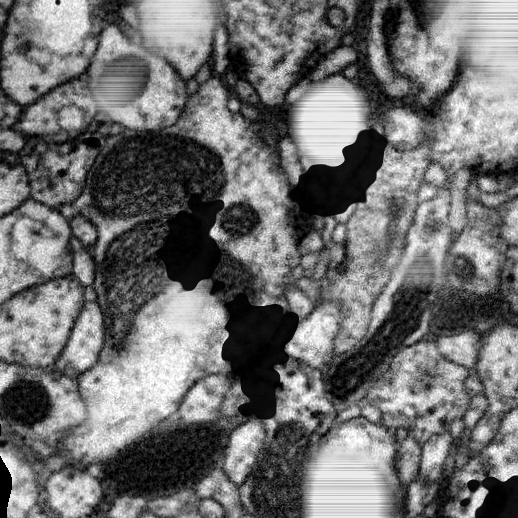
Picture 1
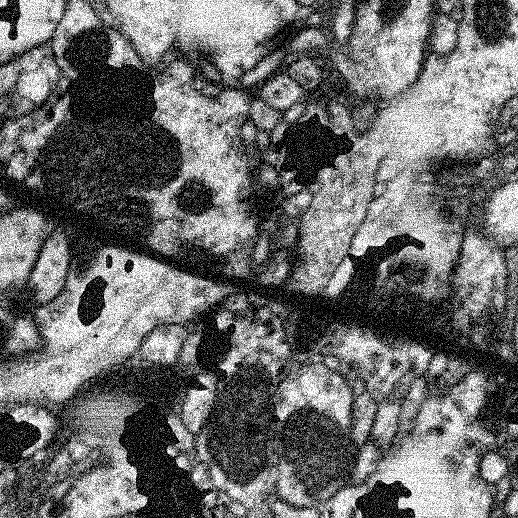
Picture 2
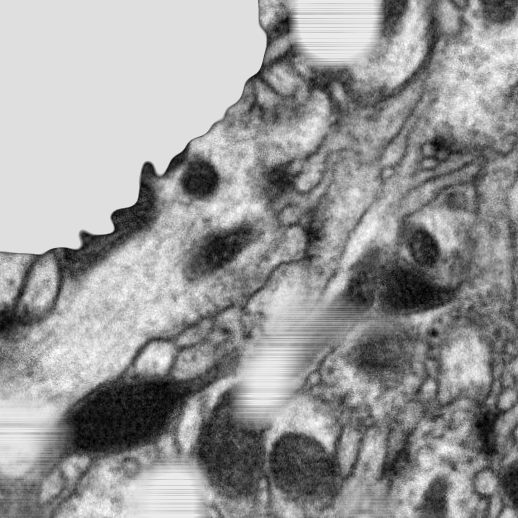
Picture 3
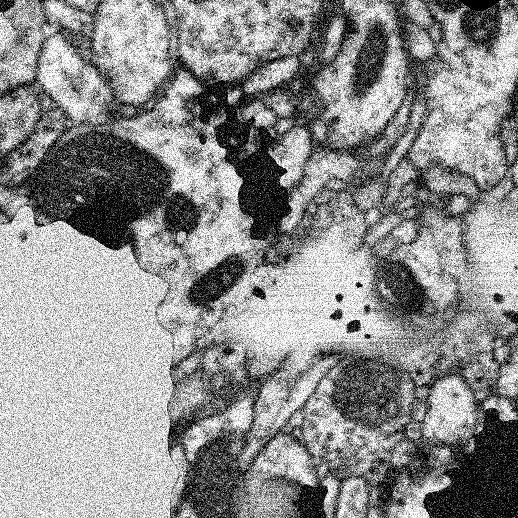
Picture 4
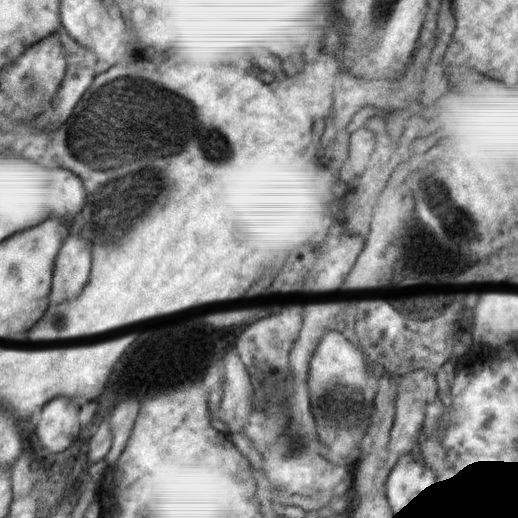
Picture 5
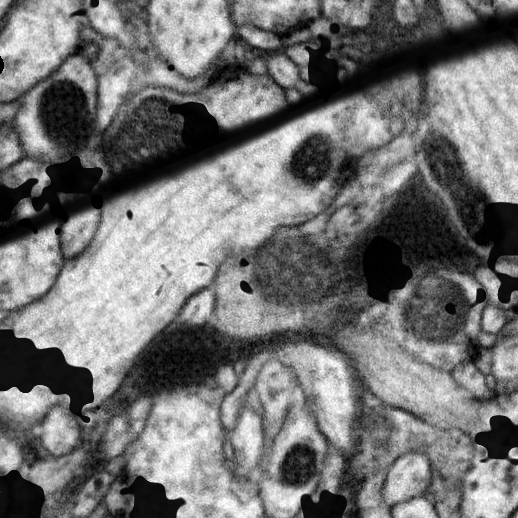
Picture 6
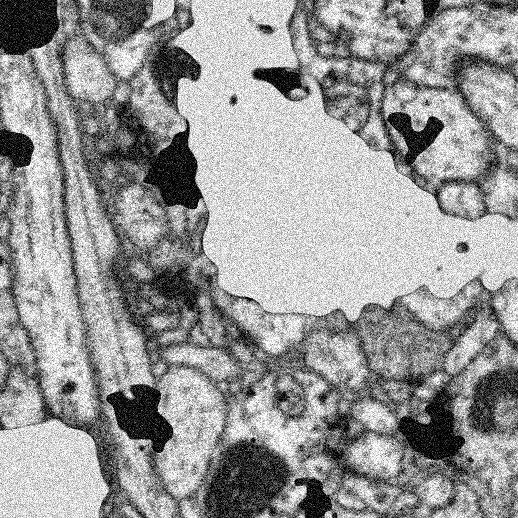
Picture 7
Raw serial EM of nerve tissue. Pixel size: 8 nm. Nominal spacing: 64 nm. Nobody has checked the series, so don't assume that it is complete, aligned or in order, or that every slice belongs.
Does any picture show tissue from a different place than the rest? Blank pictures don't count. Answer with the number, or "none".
7

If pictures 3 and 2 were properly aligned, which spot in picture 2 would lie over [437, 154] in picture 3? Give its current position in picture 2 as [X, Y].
[431, 167]

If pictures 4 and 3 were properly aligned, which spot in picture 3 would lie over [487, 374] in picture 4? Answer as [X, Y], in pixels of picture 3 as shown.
[503, 335]

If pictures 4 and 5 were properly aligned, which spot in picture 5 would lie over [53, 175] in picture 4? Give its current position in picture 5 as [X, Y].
[87, 122]

